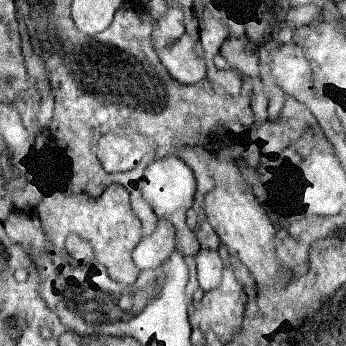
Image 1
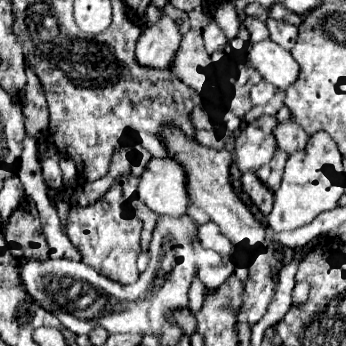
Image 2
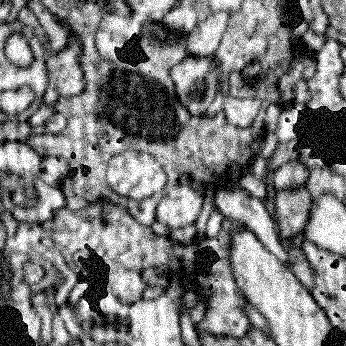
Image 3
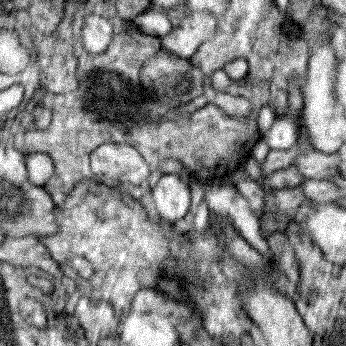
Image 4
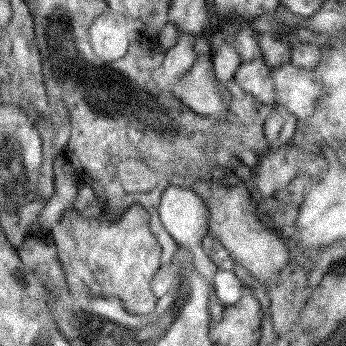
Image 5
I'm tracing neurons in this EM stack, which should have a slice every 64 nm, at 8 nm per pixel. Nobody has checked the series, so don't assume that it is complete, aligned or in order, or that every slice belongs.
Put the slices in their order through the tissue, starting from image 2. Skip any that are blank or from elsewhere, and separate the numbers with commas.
2, 5, 1, 3, 4

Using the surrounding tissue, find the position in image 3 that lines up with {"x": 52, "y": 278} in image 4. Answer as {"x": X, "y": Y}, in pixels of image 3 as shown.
{"x": 59, "y": 271}

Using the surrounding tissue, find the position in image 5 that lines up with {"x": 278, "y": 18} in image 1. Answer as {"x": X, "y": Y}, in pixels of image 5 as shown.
{"x": 301, "y": 40}

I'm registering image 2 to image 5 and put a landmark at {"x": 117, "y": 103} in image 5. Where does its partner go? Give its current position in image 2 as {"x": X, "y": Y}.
{"x": 107, "y": 77}

